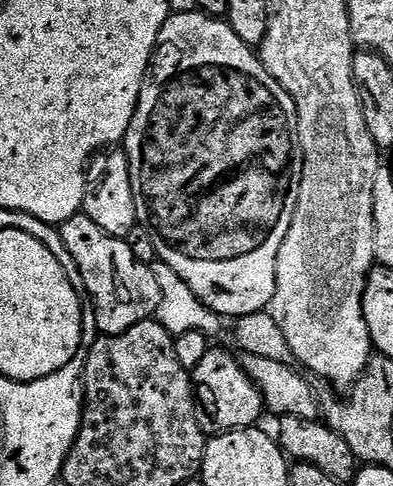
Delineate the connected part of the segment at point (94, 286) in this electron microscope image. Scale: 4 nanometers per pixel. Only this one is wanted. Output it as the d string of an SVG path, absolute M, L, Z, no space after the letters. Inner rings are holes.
M82 211L58 226L58 230L65 251L73 255L73 263L77 263L77 271L81 271L87 294L95 303L95 327L102 336L121 335L129 331L129 327L137 327L137 323L150 321L158 314L161 287L151 266L141 263L141 259L129 251L124 238L101 231L101 227Z

